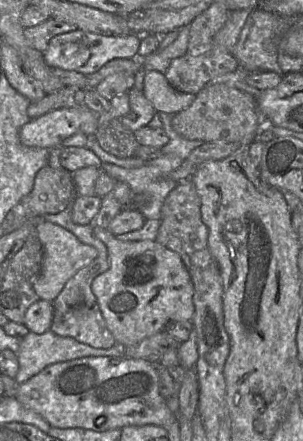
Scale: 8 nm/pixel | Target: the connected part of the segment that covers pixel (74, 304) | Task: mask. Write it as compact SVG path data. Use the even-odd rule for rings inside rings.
M97 257L88 266L78 270L65 284L53 303L53 320L49 330L62 337L71 337L94 348L109 349L116 345L112 333L107 328L97 299L92 291L92 282L109 269L108 258Z

